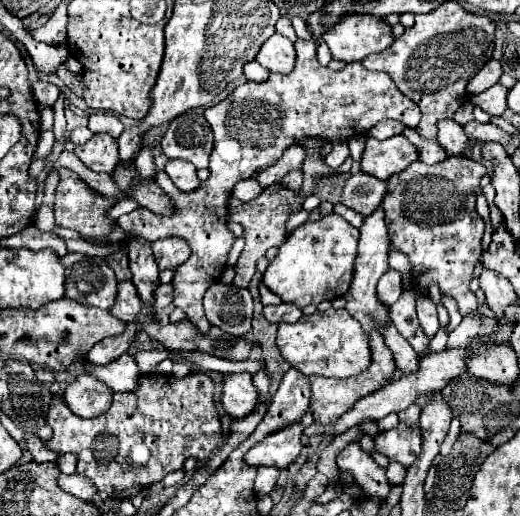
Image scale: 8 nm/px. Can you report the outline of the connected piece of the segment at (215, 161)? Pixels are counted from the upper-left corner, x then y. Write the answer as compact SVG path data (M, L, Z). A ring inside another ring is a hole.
M297 39L295 41L295 49L297 49L297 65L293 69L293 73L289 75L277 75L273 73L269 77L269 81L265 83L243 83L239 85L227 99L223 99L219 105L209 107L205 111L205 119L209 121L213 135L215 135L215 145L211 151L211 161L209 161L209 179L199 183L199 189L183 193L179 191L171 179L159 171L155 175L155 183L161 185L161 189L167 193L167 197L171 199L171 205L175 209L173 215L157 215L145 207L137 207L135 211L121 215L117 219L117 223L131 235L139 235L147 241L157 241L157 239L165 239L165 237L181 237L189 243L191 247L191 257L179 265L173 271L173 305L179 307L181 311L187 313L187 319L197 327L197 331L201 335L207 335L211 325L201 309L201 297L205 295L205 291L209 289L209 285L217 283L217 279L221 277L223 269L225 269L225 261L227 261L227 253L235 241L233 233L227 229L227 209L229 209L229 197L233 193L235 183L253 177L259 169L273 165L283 151L307 137L319 137L319 139L351 139L357 135L367 133L377 121L381 119L395 119L401 121L405 127L417 127L419 123L419 107L407 99L397 85L393 85L393 79L387 73L377 73L377 71L369 71L365 69L361 63L347 63L341 71L331 71L327 67L323 67L317 61L315 55L315 41L305 41L305 39Z

